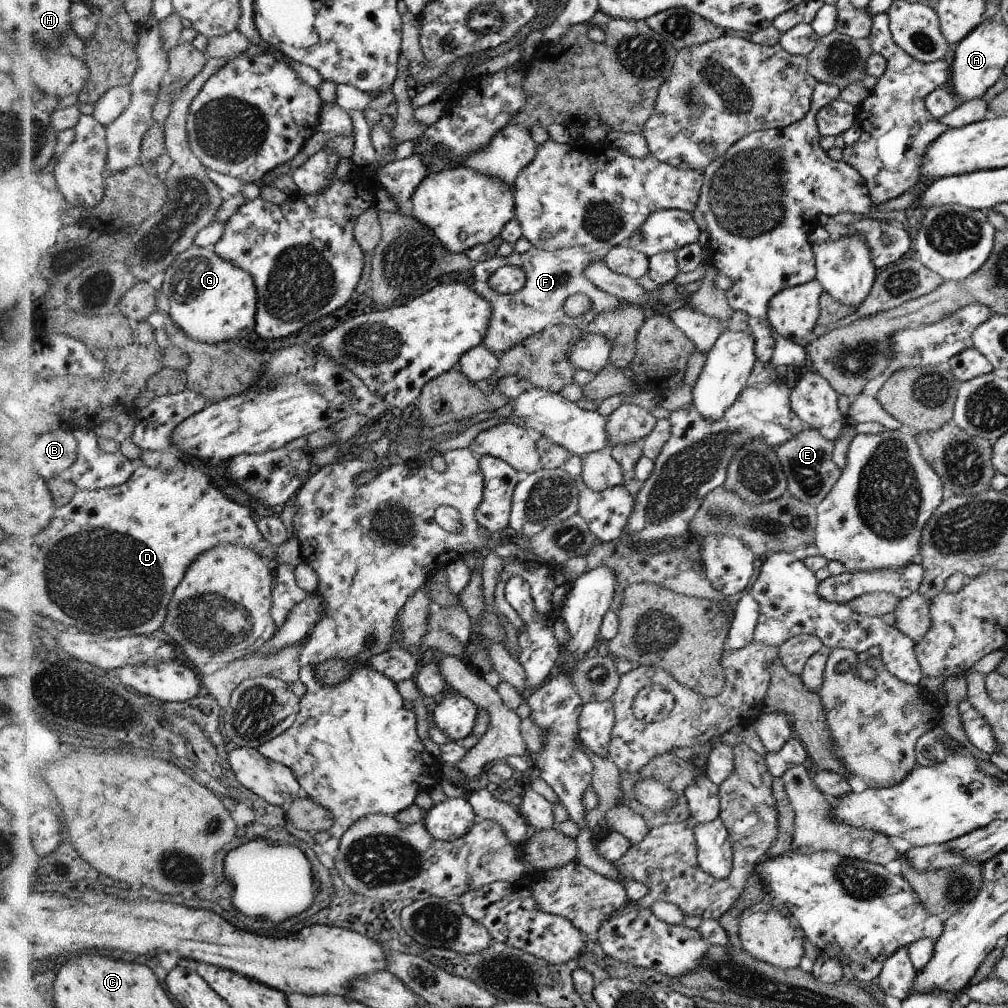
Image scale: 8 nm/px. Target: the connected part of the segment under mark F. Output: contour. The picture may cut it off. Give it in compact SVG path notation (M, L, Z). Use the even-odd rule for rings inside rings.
M533 247L523 254L514 252L509 257L494 256L490 260L475 263L473 268L475 281L472 288L481 294L493 308L492 320L483 344L489 348L490 352L501 358L513 346L544 331L546 327L564 325L586 329L596 323L596 318L600 314L612 313L623 304L626 306L626 302L622 302L610 293L605 293L586 278L584 272L592 266L594 261L600 261L602 258L603 253L590 253L582 247L555 251ZM504 265L512 265L525 270L525 286L518 292L503 295L490 286L490 275ZM578 293L586 294L590 298L592 309L584 316L568 318L562 310L562 305L568 296Z

